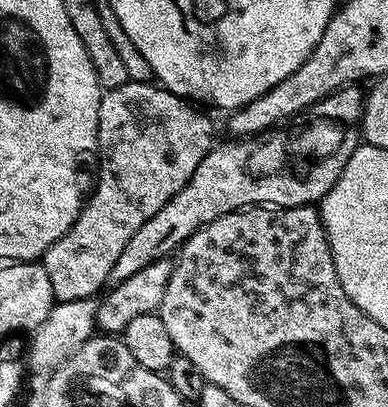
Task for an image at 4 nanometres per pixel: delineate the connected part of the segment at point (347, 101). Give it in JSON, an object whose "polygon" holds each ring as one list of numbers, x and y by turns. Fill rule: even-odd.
{"polygon":[[356,84,343,86,295,114,283,128,213,145,202,164,194,168,194,176,134,232,130,244,122,248,122,256,110,268,109,283,122,284,146,264,175,255,195,230,218,220,218,216,250,206,287,208,319,203,334,188,342,168,361,145,360,117,364,115,366,94,360,89]]}

